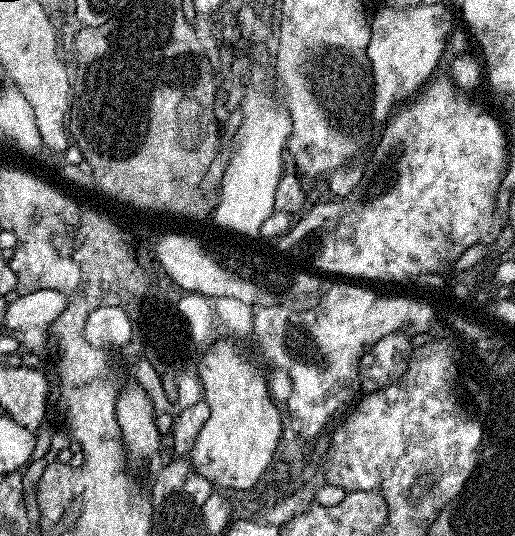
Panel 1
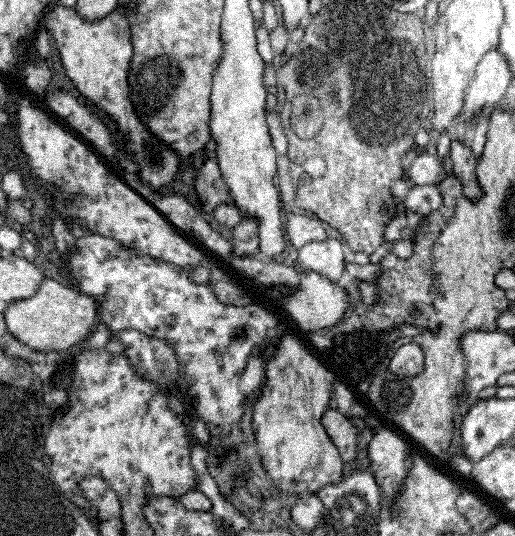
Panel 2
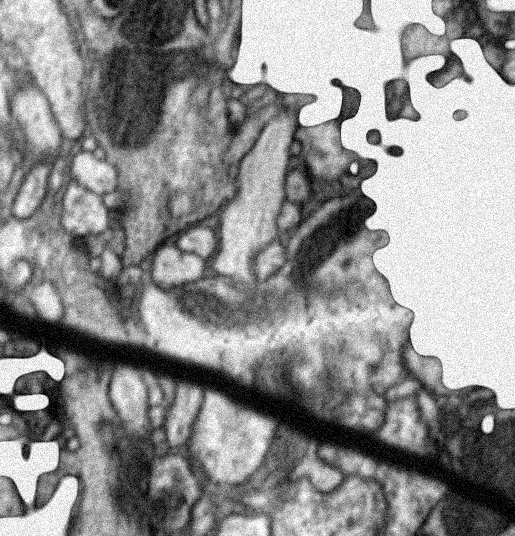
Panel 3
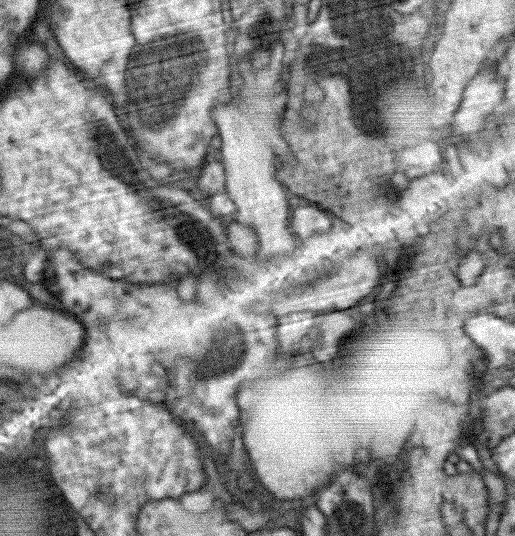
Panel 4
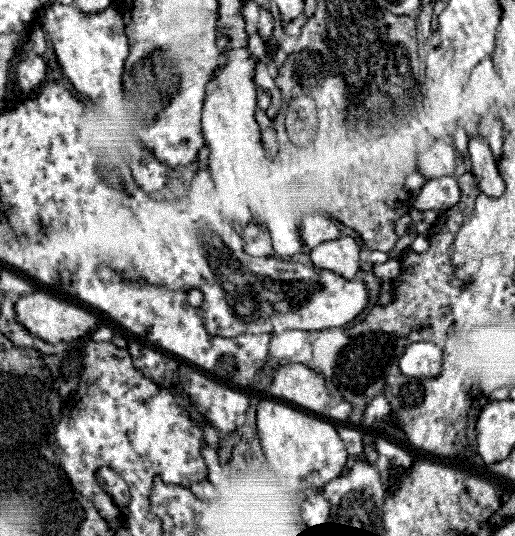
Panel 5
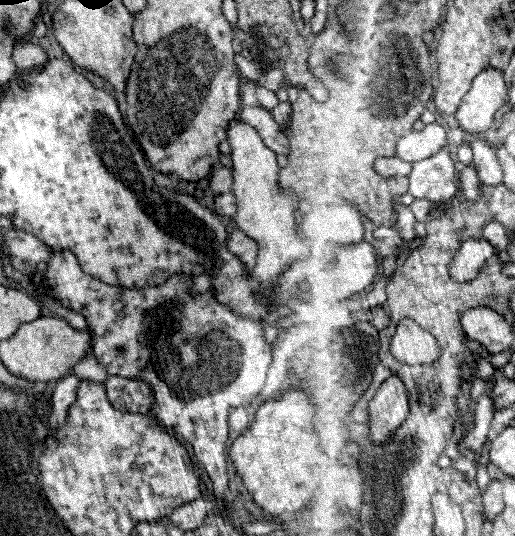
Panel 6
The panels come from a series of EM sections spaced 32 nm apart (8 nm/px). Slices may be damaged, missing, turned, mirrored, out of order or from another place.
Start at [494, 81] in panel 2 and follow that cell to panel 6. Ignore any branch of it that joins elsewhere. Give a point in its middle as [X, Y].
[488, 92]

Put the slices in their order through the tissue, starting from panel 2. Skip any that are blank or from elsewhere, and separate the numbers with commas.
2, 5, 1, 4, 3, 6

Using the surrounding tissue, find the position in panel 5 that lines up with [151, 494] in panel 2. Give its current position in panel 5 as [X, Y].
[161, 484]

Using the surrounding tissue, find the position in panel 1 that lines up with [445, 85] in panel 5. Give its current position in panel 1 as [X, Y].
[47, 99]

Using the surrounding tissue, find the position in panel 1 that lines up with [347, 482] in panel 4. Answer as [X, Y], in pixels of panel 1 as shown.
[180, 471]

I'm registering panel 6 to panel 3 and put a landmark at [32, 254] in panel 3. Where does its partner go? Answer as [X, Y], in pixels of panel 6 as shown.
[482, 217]

